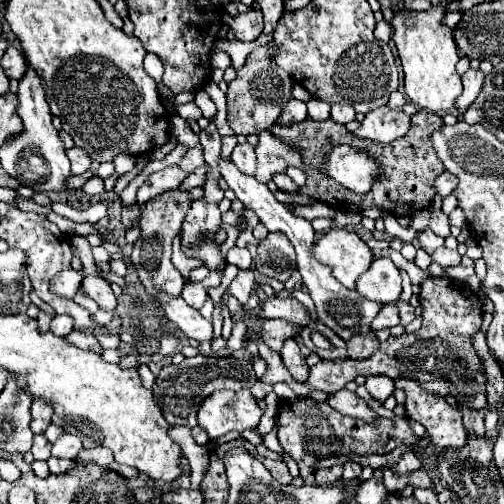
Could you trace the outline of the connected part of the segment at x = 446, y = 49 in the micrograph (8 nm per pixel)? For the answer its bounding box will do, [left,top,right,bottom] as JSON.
[388,6,462,112]

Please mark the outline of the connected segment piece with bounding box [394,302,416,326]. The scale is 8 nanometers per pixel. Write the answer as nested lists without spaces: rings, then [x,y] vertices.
[[[394,302],[396,306],[398,306],[398,310],[400,310],[400,324],[402,326],[408,326],[416,316],[414,316],[414,308],[410,306],[410,304],[406,304],[406,302]]]

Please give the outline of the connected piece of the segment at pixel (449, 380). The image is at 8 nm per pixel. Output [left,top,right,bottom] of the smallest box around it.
[308,278,488,410]

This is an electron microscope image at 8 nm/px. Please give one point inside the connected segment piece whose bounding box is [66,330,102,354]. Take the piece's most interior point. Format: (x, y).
(79, 338)

